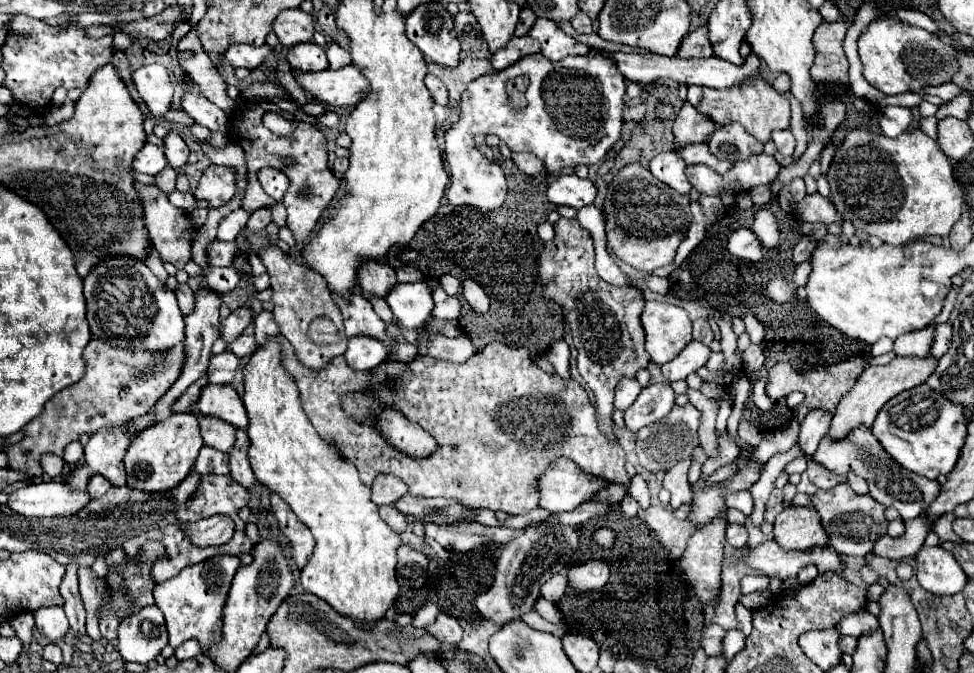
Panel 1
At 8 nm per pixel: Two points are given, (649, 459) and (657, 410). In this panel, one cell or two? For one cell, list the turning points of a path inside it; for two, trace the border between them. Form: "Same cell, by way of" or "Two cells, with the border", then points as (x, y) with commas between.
Two cells, with the border (635, 434), (644, 427), (658, 424), (676, 406)

